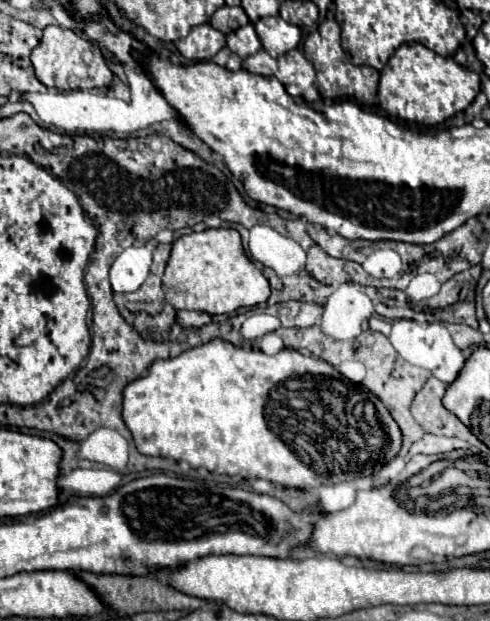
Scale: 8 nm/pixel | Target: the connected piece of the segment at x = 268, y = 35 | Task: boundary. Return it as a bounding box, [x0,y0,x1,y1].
[255,16,301,58]

